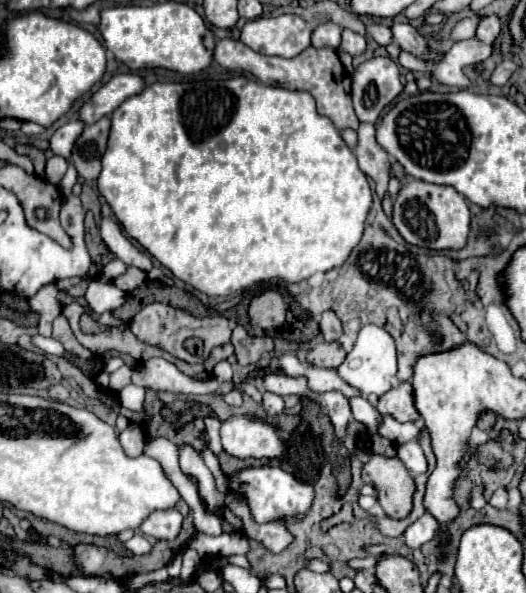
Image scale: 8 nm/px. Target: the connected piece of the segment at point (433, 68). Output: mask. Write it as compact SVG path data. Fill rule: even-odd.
M470 38L470 40L462 40L456 42L442 58L440 62L428 62L428 60L418 60L412 54L400 50L398 62L414 72L420 74L432 74L436 82L446 84L446 86L454 86L454 88L468 88L472 82L464 76L464 72L460 68L482 62L488 54L492 52L492 46L480 42L478 38Z

